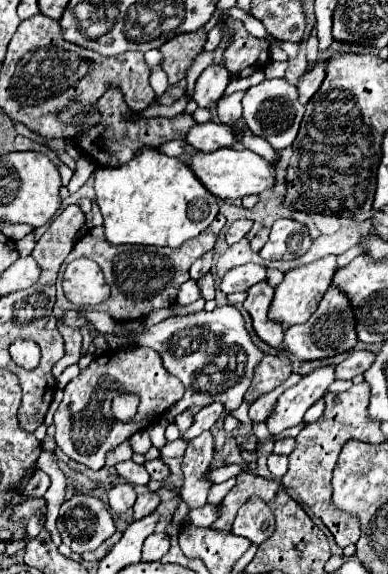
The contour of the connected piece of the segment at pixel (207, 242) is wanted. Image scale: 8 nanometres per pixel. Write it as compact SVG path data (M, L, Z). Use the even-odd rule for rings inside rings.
M217 214L211 226L203 230L203 238L197 236L179 248L157 248L157 246L111 246L103 238L103 228L93 228L89 234L77 240L77 258L91 258L103 264L103 272L109 278L111 296L105 304L97 304L87 310L107 310L117 322L133 322L145 318L151 310L161 310L175 302L177 290L189 280L191 264L205 252L213 250L217 234L225 224L225 216Z

